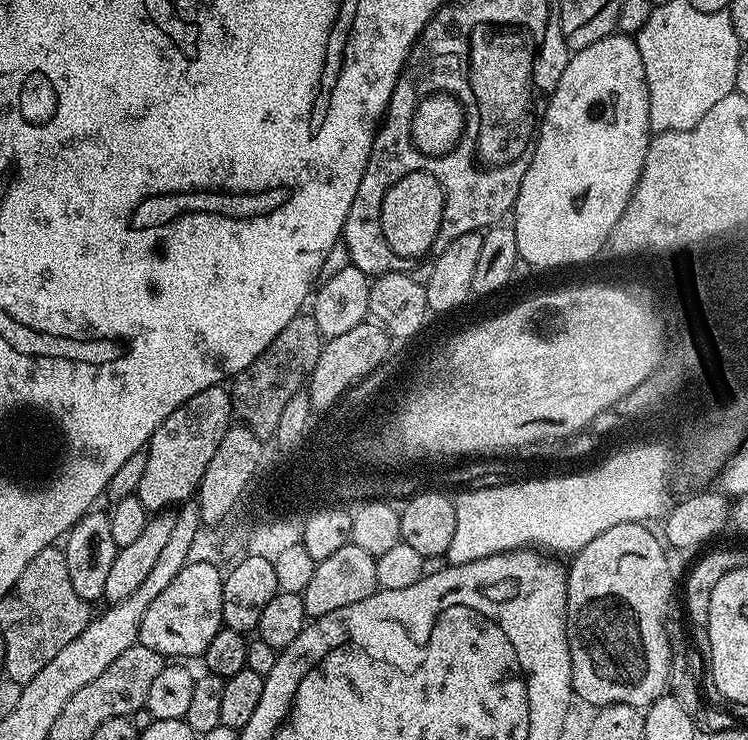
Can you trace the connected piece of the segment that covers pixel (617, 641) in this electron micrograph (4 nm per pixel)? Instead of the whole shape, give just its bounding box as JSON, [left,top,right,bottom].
[567,522,674,710]

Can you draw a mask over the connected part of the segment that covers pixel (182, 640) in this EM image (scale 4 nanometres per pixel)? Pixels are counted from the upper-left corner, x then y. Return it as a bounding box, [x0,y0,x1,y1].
[138,562,224,658]

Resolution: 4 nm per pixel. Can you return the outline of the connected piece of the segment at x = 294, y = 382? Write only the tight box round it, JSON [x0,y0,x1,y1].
[230,314,322,442]

